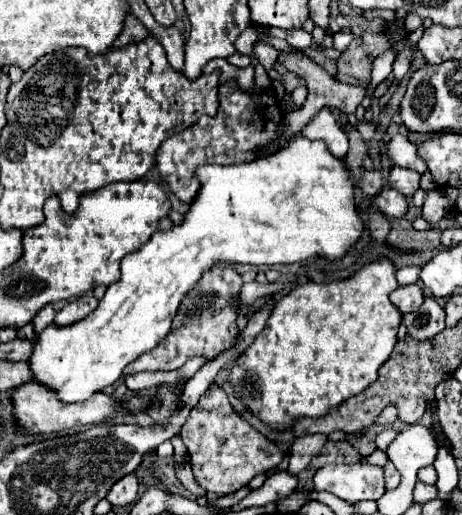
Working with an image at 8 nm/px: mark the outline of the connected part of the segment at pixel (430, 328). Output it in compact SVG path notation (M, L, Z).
M429 296L423 300L417 312L409 312L403 316L403 324L413 340L431 340L445 328L445 312L437 304L437 300Z

